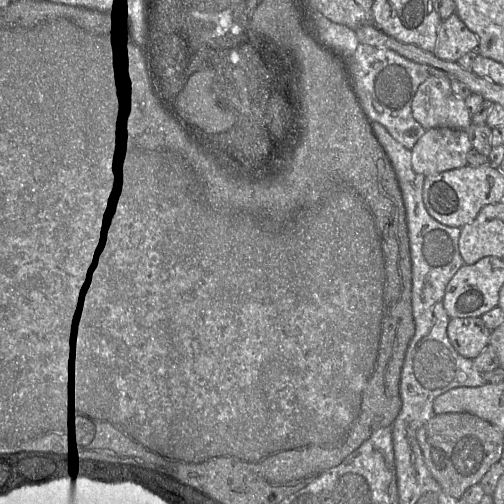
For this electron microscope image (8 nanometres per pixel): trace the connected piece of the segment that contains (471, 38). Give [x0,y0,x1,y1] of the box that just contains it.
[433,13,478,62]

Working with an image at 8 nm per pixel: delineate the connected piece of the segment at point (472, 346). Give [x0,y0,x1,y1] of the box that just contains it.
[447,317,491,360]

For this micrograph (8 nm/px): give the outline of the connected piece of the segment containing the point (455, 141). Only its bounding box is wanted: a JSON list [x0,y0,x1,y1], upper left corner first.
[411,127,473,177]

